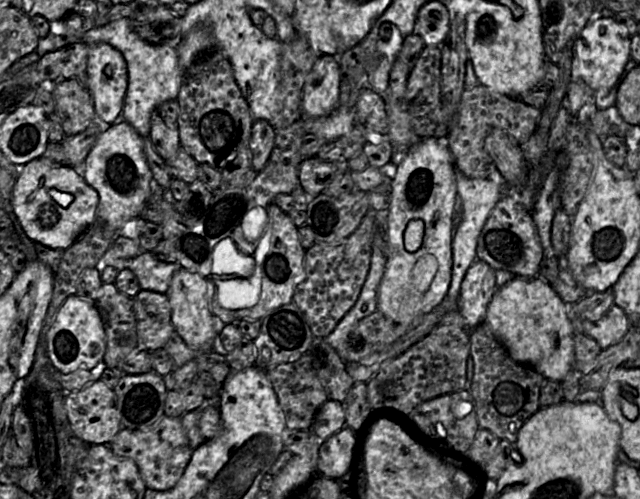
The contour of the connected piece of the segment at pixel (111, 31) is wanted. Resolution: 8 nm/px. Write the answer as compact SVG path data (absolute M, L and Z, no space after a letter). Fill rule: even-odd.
M120 18L103 26L94 26L85 31L81 39L73 36L54 34L52 24L49 34L39 38L35 52L39 58L78 42L86 44L106 43L118 50L124 57L127 65L128 84L124 97L122 114L138 134L149 137L151 116L164 102L177 99L182 83L183 71L179 65L176 48L167 45L152 45L144 42L131 28L128 18Z

